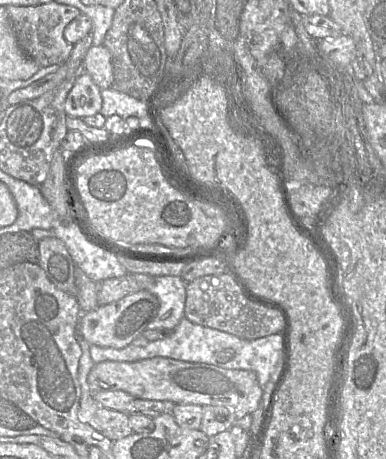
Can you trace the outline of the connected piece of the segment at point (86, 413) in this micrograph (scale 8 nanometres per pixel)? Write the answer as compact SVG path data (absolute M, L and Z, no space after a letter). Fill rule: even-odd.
M93 395L81 396L78 418L111 441L119 440L133 433L127 413L102 406L93 398Z

